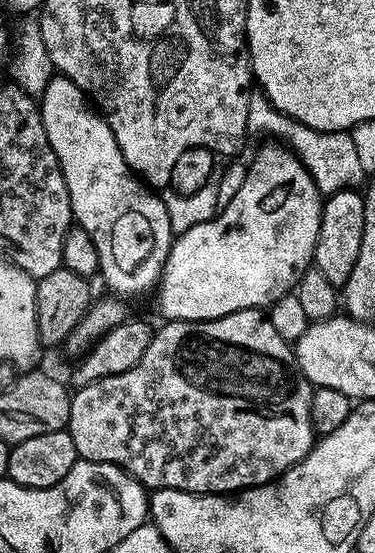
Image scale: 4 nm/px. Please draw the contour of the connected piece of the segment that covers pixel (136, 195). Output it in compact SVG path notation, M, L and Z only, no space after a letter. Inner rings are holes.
M59 75L51 77L44 93L38 97L38 104L42 127L46 127L46 139L50 139L50 147L58 159L66 187L70 191L75 224L86 230L90 239L94 239L94 247L98 247L99 276L104 277L105 283L116 292L113 294L124 299L148 293L151 289L153 292L157 288L174 240L170 215L167 214L163 200L159 196L155 197L152 194L155 192L132 172L107 120L93 108L86 94L70 78Z

